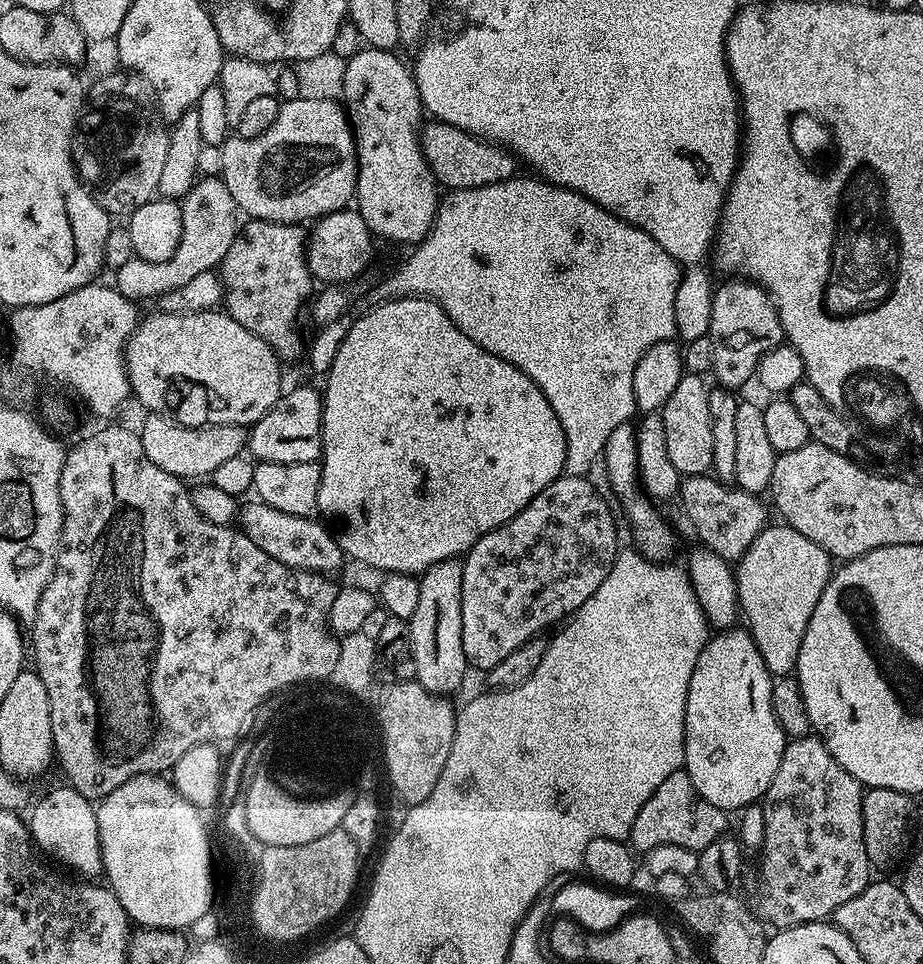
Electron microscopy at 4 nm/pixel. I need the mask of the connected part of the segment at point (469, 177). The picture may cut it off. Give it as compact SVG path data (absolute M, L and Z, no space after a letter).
M432 118L421 127L419 133L422 154L432 167L437 185L444 187L445 184L445 189L490 186L499 180L513 179L517 175L518 161L507 148L458 130L458 126L450 126L446 122Z

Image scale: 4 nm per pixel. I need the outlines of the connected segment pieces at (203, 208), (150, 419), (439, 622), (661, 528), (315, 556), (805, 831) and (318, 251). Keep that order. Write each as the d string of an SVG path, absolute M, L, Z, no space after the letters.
M201 177L194 187L182 198L182 230L183 234L173 258L166 262L146 262L145 259L133 257L126 266L115 269L114 286L127 300L141 302L153 298L159 299L170 290L186 286L196 275L213 271L224 260L226 251L233 244L240 221L236 203L218 177Z
M148 414L145 417L144 425L139 425L138 431L146 458L150 458L158 470L166 470L166 474L174 474L185 482L211 477L222 462L241 455L248 442L248 432L239 424L210 424L203 428L191 428L177 424L167 416Z
M459 559L443 560L430 566L419 577L418 607L408 621L410 642L414 646L414 666L416 667L417 684L430 690L435 696L448 696L460 688L464 680L464 671L469 671L470 665L462 650L462 574L463 563Z
M629 422L622 426L614 426L610 438L606 438L606 446L602 453L602 465L608 475L608 484L632 527L632 540L637 552L646 560L653 562L668 562L676 552L676 540L672 537L672 528L660 517L655 503L646 495L640 483L640 459L638 458L638 438L636 424Z
M263 502L255 503L248 504L245 508L243 505L239 509L238 524L246 534L246 538L250 538L254 546L262 546L262 550L266 550L270 558L278 558L278 562L291 568L321 574L333 574L332 572L339 570L340 563L345 563L346 557L340 550L337 537L333 533L331 536L319 519L282 514L282 510L274 510L274 506Z
M815 734L800 736L797 740L789 739L784 745L782 762L778 766L778 774L774 774L772 785L763 799L765 812L765 838L762 847L764 854L764 869L760 872L760 893L756 896L754 912L761 921L767 922L773 929L792 928L796 924L813 924L816 920L827 921L833 912L842 906L842 902L850 902L854 894L862 894L866 886L873 879L873 869L870 867L866 856L866 843L863 841L863 798L865 789L841 766L830 754L823 740Z
M351 207L342 208L320 217L311 228L306 236L306 255L313 281L324 286L344 286L347 280L356 280L367 270L374 237L359 212Z

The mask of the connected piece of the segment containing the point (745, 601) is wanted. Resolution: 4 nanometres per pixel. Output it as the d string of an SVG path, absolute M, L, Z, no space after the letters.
M787 522L769 523L758 534L758 538L754 538L754 542L750 542L750 546L746 550L746 554L735 565L734 571L737 584L737 596L739 599L739 611L742 613L743 619L748 619L746 623L747 631L752 633L754 642L758 646L758 652L762 654L762 662L766 662L768 671L772 673L773 677L780 678L780 676L791 677L796 671L796 663L798 662L798 654L802 650L802 638L806 638L806 626L810 626L810 614L814 614L814 606L818 606L818 598L822 598L822 590L826 590L828 579L832 576L834 571L833 557L828 555L828 552L822 547L818 546L818 542L814 542L810 538L806 538L806 534L802 534L798 530L794 530Z

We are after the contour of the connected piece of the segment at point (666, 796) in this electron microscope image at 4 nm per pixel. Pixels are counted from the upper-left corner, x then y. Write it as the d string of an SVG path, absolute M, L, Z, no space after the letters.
M681 770L670 774L670 778L666 778L666 782L662 782L662 786L654 790L654 794L650 794L646 806L638 810L638 818L634 818L630 844L640 854L646 854L654 850L654 846L663 844L699 850L725 835L724 820L724 811L706 802L706 798L702 798L698 790L694 790L694 782L690 782L687 772Z

